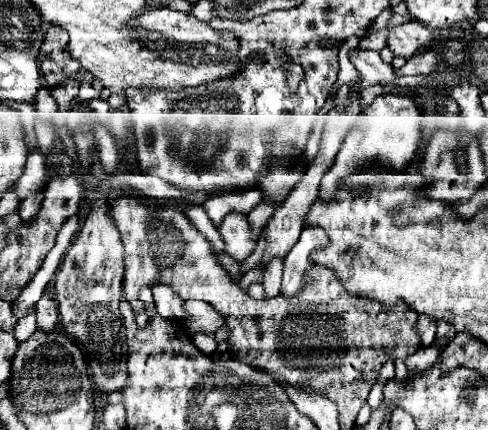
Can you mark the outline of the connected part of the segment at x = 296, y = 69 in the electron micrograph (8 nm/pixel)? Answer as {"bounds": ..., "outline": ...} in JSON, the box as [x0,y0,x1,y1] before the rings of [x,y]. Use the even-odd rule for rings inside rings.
{"bounds":[286,64,304,90],"outline":[[[288,64],[286,70],[288,70],[288,86],[292,90],[296,90],[298,88],[298,82],[304,78],[304,72],[302,72],[302,68],[298,64]]]}

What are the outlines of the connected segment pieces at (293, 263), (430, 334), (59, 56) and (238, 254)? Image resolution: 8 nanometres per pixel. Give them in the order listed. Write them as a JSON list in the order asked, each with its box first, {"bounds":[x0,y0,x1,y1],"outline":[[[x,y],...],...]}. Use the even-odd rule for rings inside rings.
[{"bounds":[282,226,328,296],"outline":[[[306,226],[294,248],[284,258],[284,284],[282,284],[284,296],[296,296],[304,288],[306,272],[314,266],[310,258],[314,252],[314,242],[316,248],[328,246],[328,236],[322,232],[322,228]]]},{"bounds":[416,314,436,346],"outline":[[[418,314],[416,334],[418,334],[422,346],[434,344],[434,340],[436,340],[436,322],[430,316],[426,316],[426,314]]]},{"bounds":[40,38,80,88],"outline":[[[46,38],[40,48],[40,68],[48,88],[56,88],[80,72],[80,64],[76,64],[76,60],[68,60],[68,56],[64,56],[60,50],[56,52],[56,48],[62,46],[56,46],[54,38]]]},{"bounds":[218,212,256,262],"outline":[[[230,212],[220,224],[218,232],[226,242],[226,254],[244,262],[256,248],[256,238],[252,234],[248,216],[242,212]]]}]

